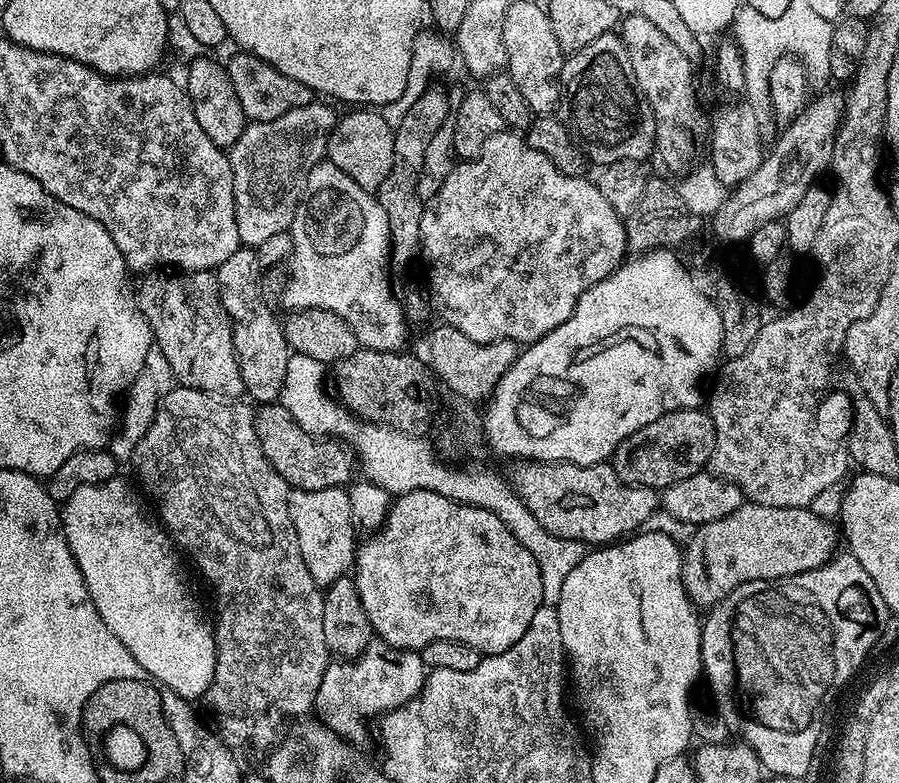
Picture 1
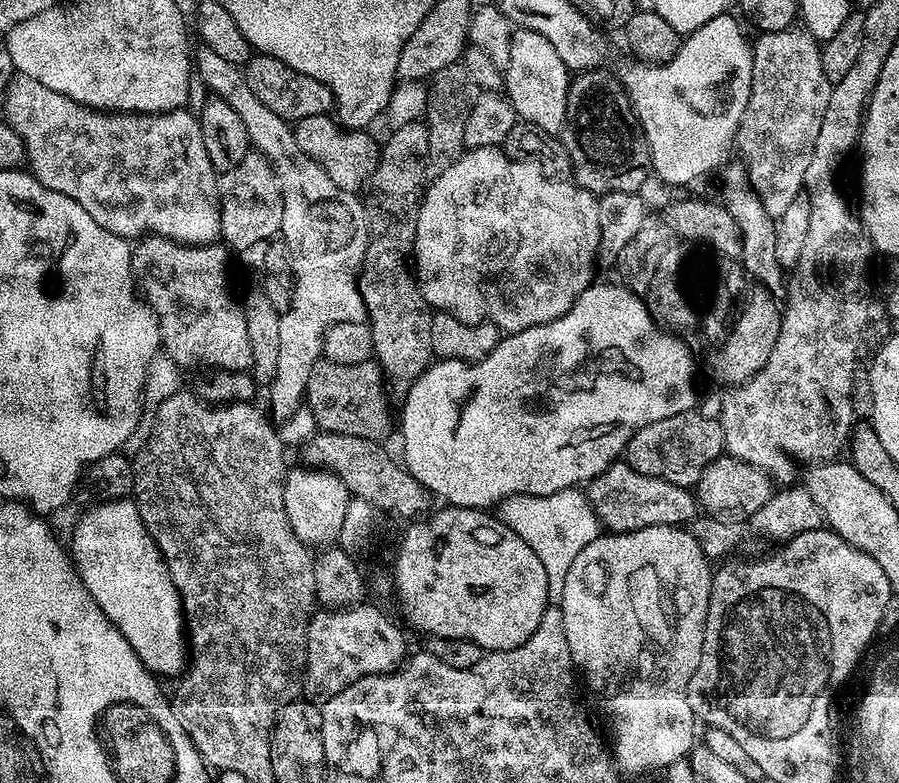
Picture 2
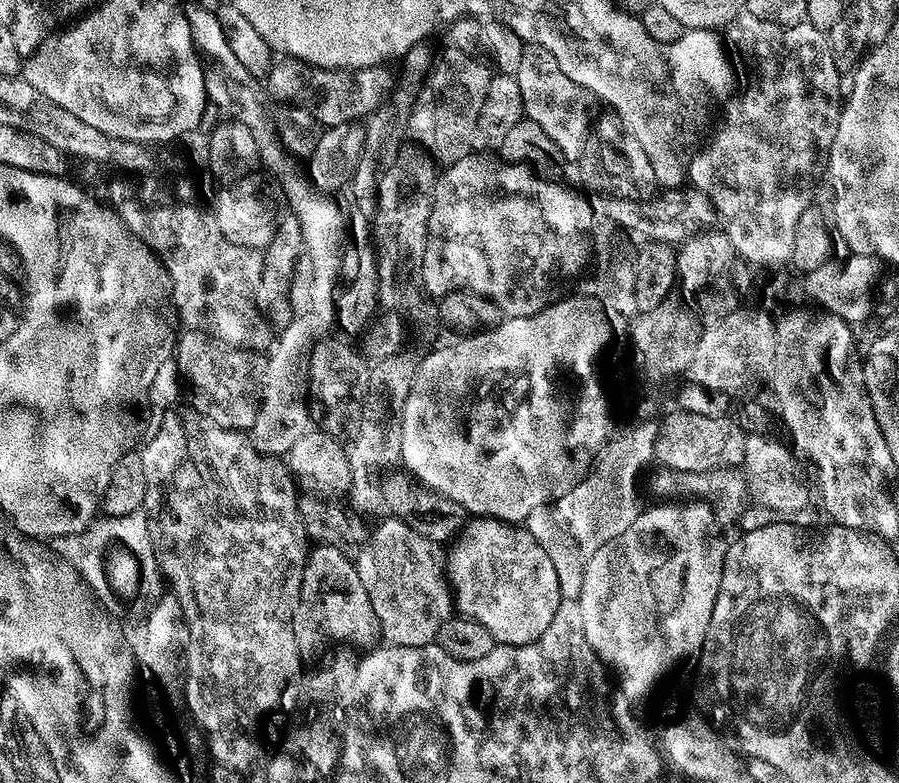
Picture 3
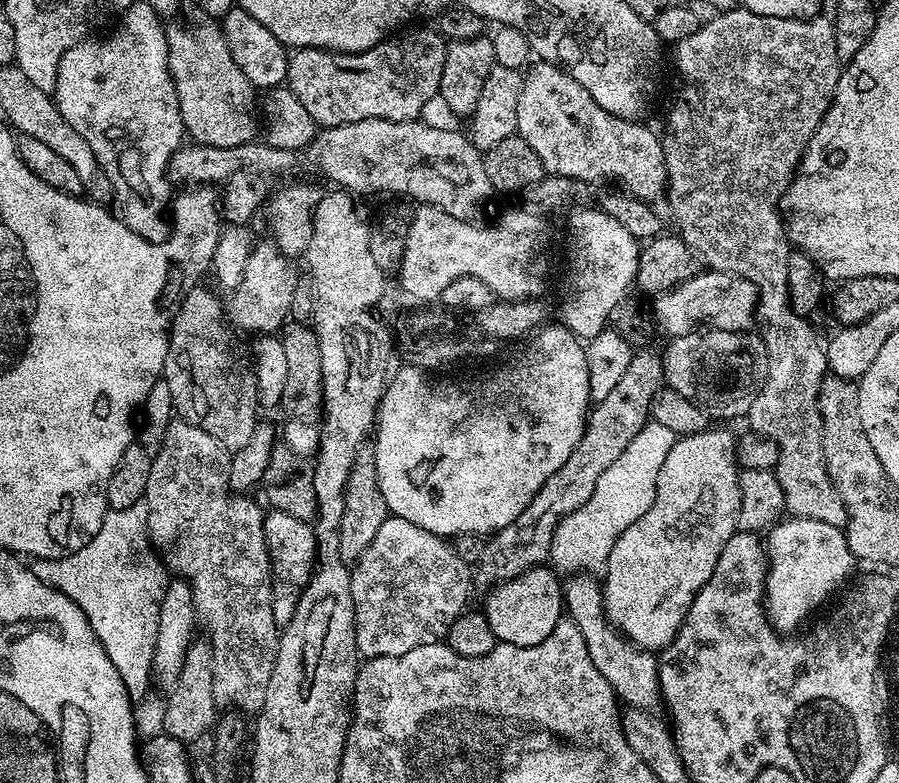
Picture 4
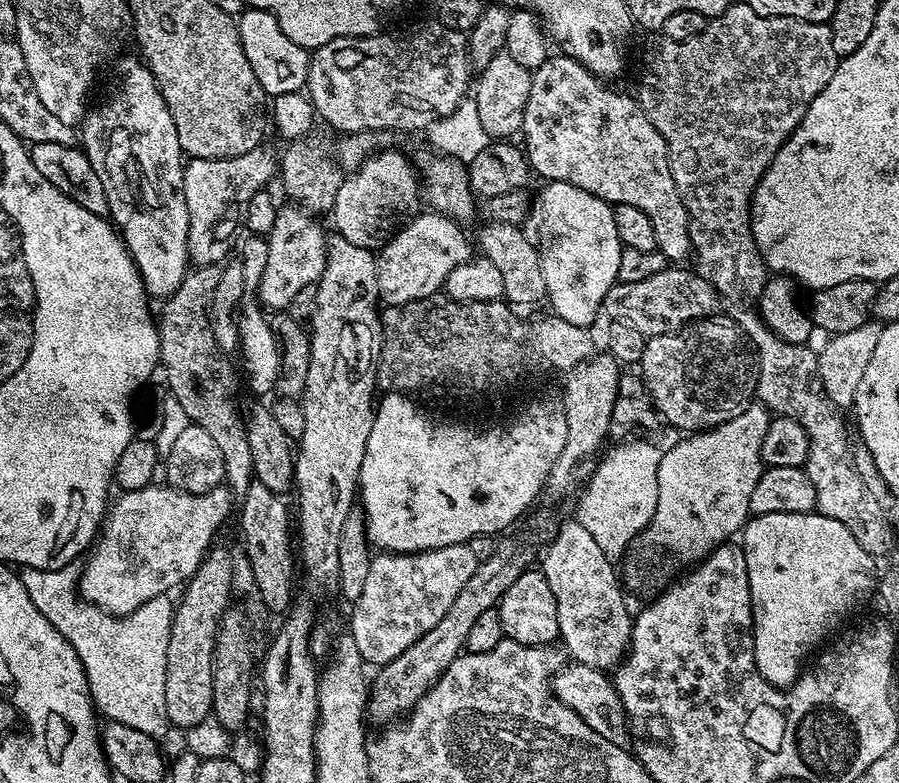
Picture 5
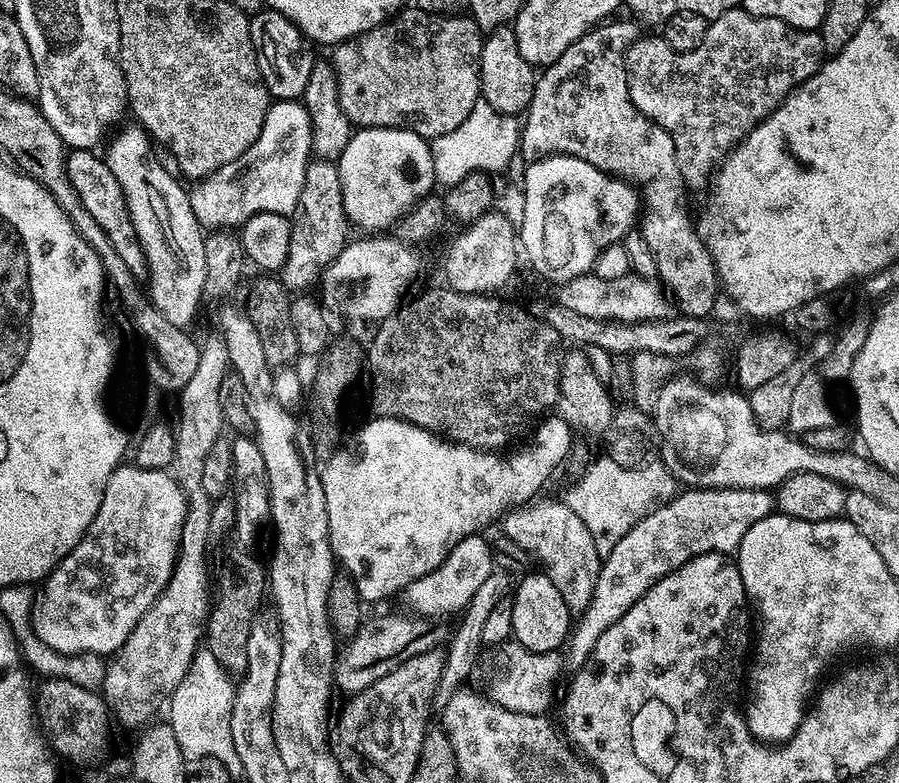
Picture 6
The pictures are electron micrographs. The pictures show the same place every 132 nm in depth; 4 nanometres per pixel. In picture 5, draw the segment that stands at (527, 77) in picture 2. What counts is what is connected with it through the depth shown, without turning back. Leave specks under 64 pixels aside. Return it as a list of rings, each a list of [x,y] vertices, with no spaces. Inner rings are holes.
[[[563,54],[549,55],[548,59],[542,62],[542,66],[538,66],[532,72],[530,98],[526,102],[526,114],[524,115],[524,127],[522,129],[522,137],[524,136],[522,144],[526,149],[531,171],[535,175],[537,172],[538,175],[545,176],[545,181],[548,182],[554,180],[558,182],[570,182],[574,186],[578,186],[582,190],[586,190],[590,194],[602,198],[609,205],[625,204],[626,206],[634,206],[638,210],[642,210],[646,214],[646,218],[650,218],[650,222],[654,222],[656,247],[659,249],[659,252],[665,256],[668,262],[684,262],[682,260],[689,259],[692,256],[692,239],[688,233],[688,211],[682,201],[680,201],[680,195],[676,192],[676,187],[674,186],[674,178],[670,174],[670,162],[668,161],[666,142],[662,138],[662,134],[658,134],[658,130],[650,122],[650,118],[646,118],[646,114],[633,97],[631,100],[630,97],[623,96],[620,92],[611,92],[604,84],[607,83],[601,82],[597,77],[593,76],[592,71],[586,66],[582,66],[573,56],[565,56]]]

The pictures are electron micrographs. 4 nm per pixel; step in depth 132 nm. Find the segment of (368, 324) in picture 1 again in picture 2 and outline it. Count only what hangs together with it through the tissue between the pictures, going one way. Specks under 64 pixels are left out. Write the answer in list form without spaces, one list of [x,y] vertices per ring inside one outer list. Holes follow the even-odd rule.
[[[200,46],[194,52],[194,68],[204,79],[213,97],[230,102],[242,122],[246,122],[248,139],[255,151],[270,154],[272,167],[280,177],[284,194],[282,206],[283,240],[292,247],[296,258],[296,285],[287,308],[280,312],[278,326],[278,370],[267,385],[268,400],[272,403],[273,421],[284,422],[302,402],[302,368],[300,360],[312,362],[321,355],[324,331],[338,322],[365,322],[364,303],[355,279],[348,277],[348,256],[363,258],[367,254],[368,212],[363,199],[355,191],[341,188],[320,164],[296,148],[290,134],[289,121],[278,118],[274,110],[262,106],[254,98],[254,90],[246,82],[237,65],[226,62],[214,50]]]

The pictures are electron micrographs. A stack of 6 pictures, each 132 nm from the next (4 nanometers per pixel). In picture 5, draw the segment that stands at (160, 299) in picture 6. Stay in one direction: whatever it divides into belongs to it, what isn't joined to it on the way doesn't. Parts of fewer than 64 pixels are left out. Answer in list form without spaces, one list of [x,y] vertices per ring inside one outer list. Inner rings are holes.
[[[136,60],[121,62],[120,85],[116,93],[105,104],[87,109],[78,136],[84,153],[90,158],[90,166],[94,166],[102,182],[102,190],[106,190],[111,223],[118,229],[128,253],[135,261],[149,297],[167,298],[176,293],[184,275],[190,271],[188,211],[184,197],[185,161],[180,151],[178,130],[174,130],[174,118],[162,98],[160,87],[156,85],[148,65]]]

